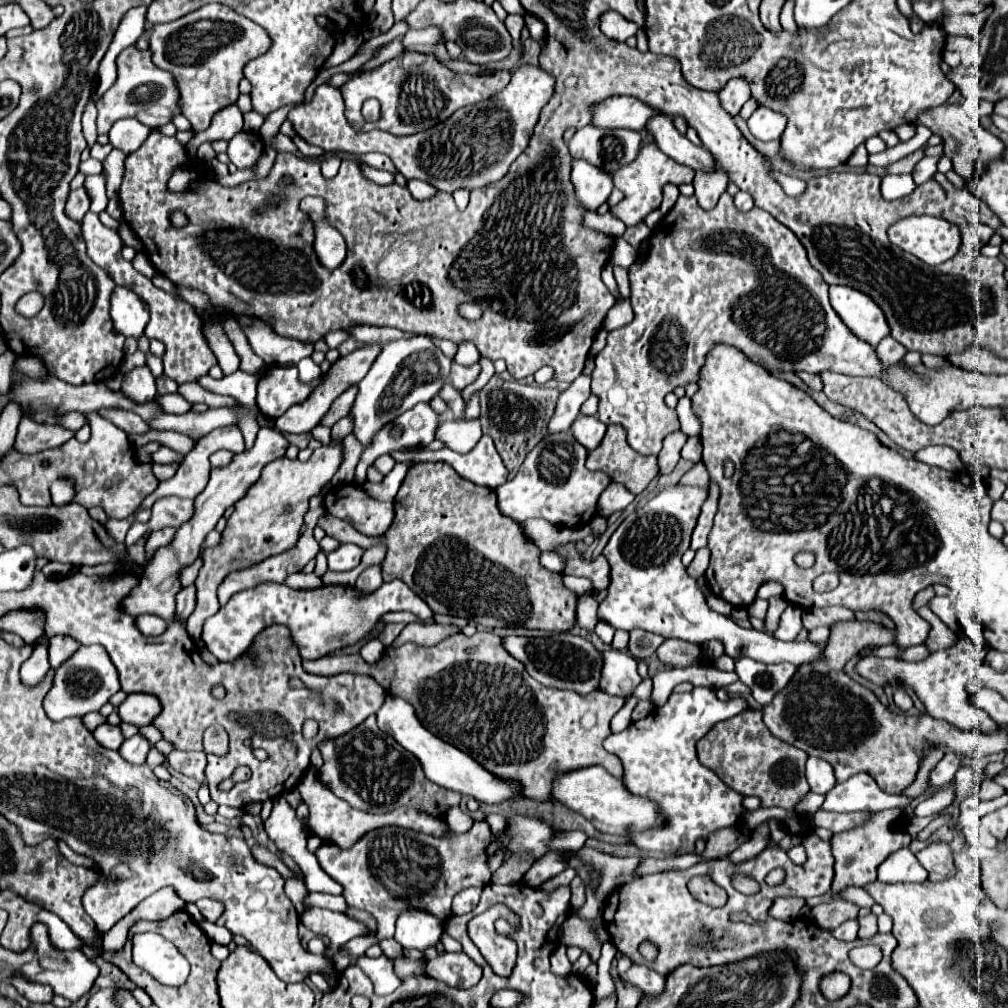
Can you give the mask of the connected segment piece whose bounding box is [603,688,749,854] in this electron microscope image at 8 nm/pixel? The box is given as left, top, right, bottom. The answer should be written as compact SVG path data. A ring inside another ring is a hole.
M693 688L693 692L687 694L671 694L663 706L651 712L651 716L633 722L623 732L611 734L605 740L605 750L621 758L623 786L635 796L657 802L661 814L667 818L663 832L657 832L657 828L647 828L627 834L631 846L643 852L687 854L695 850L695 842L699 838L707 840L707 836L715 830L741 824L745 796L725 786L713 770L705 768L697 760L695 744L719 720L729 720L747 708L745 698L729 698L723 702L715 696L715 690Z

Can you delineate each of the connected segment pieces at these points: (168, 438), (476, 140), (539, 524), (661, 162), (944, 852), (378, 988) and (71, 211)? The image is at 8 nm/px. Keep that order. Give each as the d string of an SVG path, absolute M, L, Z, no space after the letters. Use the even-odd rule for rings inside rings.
M151 430L149 434L143 434L143 436L129 436L129 440L131 440L131 444L135 448L141 448L147 442L155 440L155 442L159 442L163 446L169 446L171 450L175 450L175 452L179 452L183 456L197 444L197 440L187 436L187 434L181 434L181 432L159 432L159 430Z
M523 64L513 72L509 86L501 90L501 94L495 94L485 102L465 106L447 118L447 122L413 136L393 136L381 130L353 130L343 116L341 90L329 84L321 84L315 90L313 100L305 106L293 108L287 118L303 140L321 146L323 150L343 150L353 154L381 152L393 160L395 168L407 180L419 178L443 192L455 192L461 188L477 190L501 180L515 158L529 146L539 114L553 94L553 84L553 76L535 66Z
M525 520L521 524L521 528L527 536L531 536L539 544L539 550L551 550L553 546L557 546L561 542L577 542L577 540L585 540L591 536L589 526L557 528L553 524L547 524L545 520Z
M649 142L641 148L641 154L637 156L637 162L631 162L629 166L623 166L621 170L617 170L617 174L613 174L613 186L617 190L621 190L625 194L625 198L617 206L611 206L609 212L613 216L617 216L621 222L625 222L625 226L635 226L637 222L643 222L649 212L659 208L661 190L667 182L677 184L677 186L687 184L687 182L693 180L693 174L695 174L693 170L689 170L683 164L677 164L673 158L663 154L653 142Z
M935 840L917 854L919 864L929 872L931 882L941 882L949 878L949 874L955 874L955 862L953 862L953 852L943 840Z
M361 954L355 958L353 964L359 966L365 974L369 974L369 978L375 986L375 994L391 994L403 982L393 970L393 960L387 958L385 954L379 958L369 958L369 956Z
M85 188L71 190L71 192L69 192L69 198L67 198L67 204L65 204L65 214L67 214L71 220L81 222L81 218L85 216L87 210L89 210L89 196L87 196Z

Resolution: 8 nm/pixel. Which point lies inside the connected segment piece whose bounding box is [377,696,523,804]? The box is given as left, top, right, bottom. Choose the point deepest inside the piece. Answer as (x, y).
(442, 763)

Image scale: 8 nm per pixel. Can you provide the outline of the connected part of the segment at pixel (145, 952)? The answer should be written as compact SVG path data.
M145 932L134 936L132 959L162 984L179 986L189 976L189 962L179 956L173 944L167 944L167 940L157 933Z

